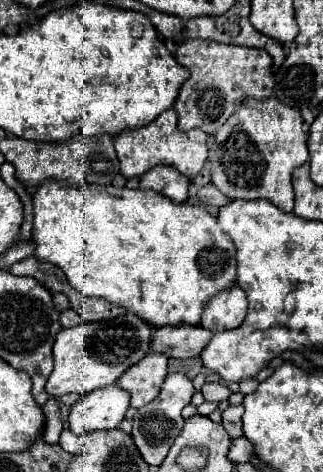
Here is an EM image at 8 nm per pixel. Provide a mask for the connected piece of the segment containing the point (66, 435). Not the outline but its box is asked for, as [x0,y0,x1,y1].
[59,428,81,454]

